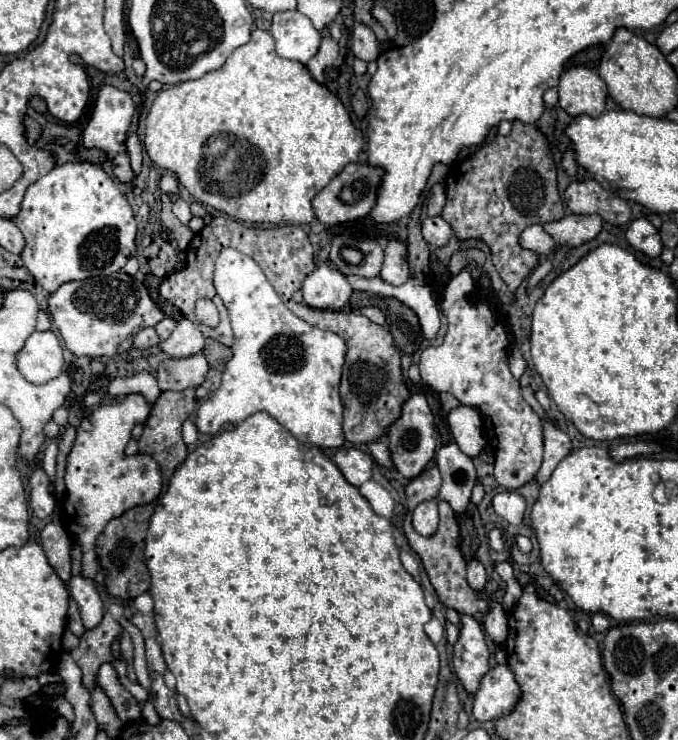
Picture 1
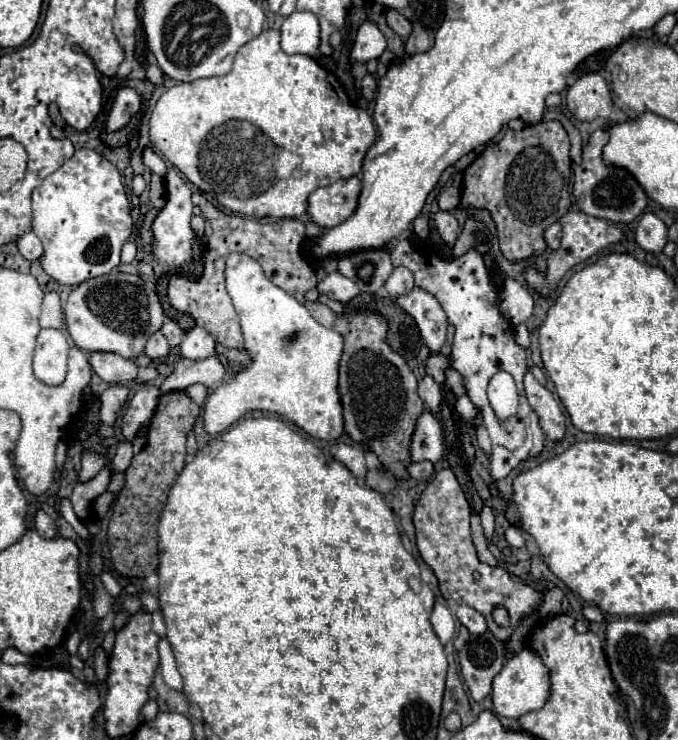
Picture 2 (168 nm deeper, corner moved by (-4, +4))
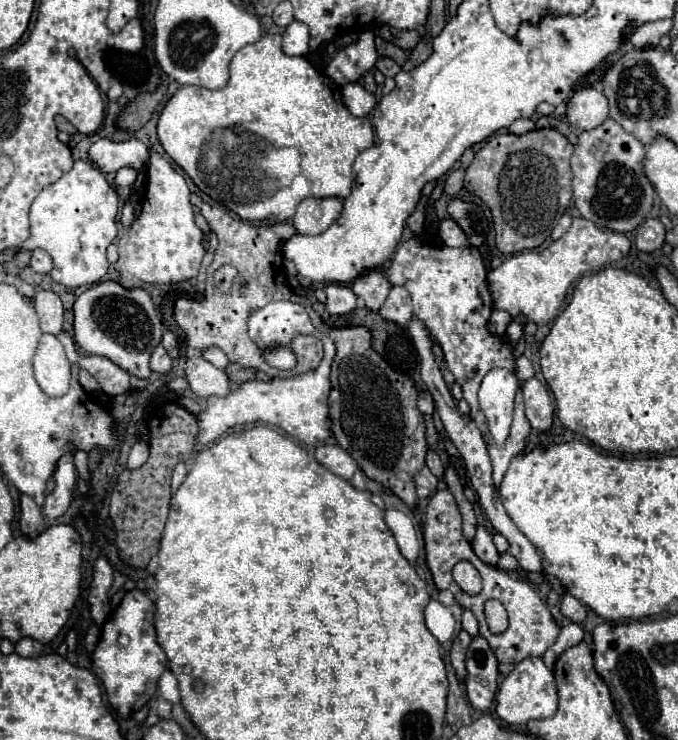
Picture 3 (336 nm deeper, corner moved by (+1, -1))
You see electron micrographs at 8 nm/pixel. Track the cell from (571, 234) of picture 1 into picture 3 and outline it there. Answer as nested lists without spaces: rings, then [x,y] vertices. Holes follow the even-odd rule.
[[[574,218],[572,228],[558,240],[554,240],[544,252],[516,252],[504,260],[498,268],[488,272],[488,290],[494,300],[494,308],[508,312],[512,318],[524,316],[542,326],[552,322],[574,282],[584,274],[598,272],[608,264],[620,260],[630,250],[630,240],[624,234],[598,228],[586,218]]]

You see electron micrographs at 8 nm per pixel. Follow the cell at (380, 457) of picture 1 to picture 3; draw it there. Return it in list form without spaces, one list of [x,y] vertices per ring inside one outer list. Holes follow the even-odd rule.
[[[424,468],[424,470],[420,470],[418,474],[416,474],[416,490],[418,490],[418,496],[422,496],[422,498],[428,498],[428,496],[432,496],[434,492],[436,492],[436,486],[438,486],[438,478],[428,470],[428,468]]]

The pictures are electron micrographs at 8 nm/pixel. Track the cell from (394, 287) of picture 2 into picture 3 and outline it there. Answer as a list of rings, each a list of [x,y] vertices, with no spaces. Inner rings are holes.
[[[394,286],[380,310],[380,316],[384,320],[390,320],[390,322],[396,322],[398,326],[402,328],[408,328],[408,324],[412,322],[414,318],[414,312],[412,312],[412,304],[410,304],[410,294],[406,288],[402,286]]]

